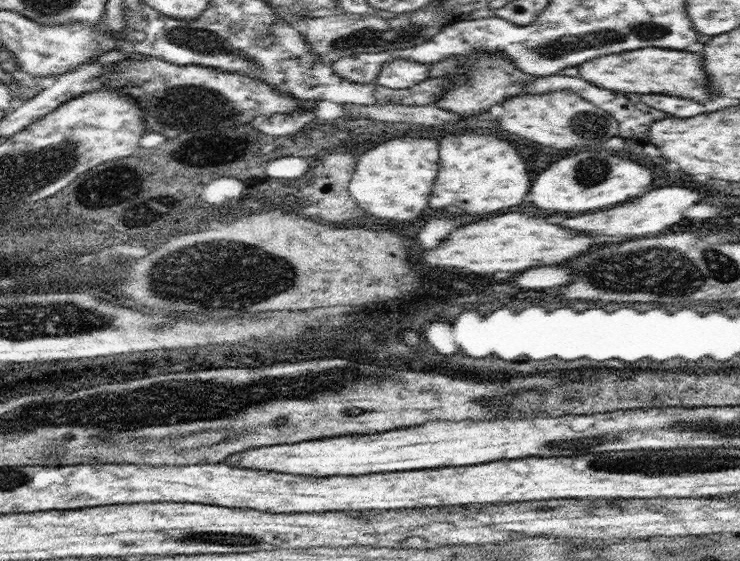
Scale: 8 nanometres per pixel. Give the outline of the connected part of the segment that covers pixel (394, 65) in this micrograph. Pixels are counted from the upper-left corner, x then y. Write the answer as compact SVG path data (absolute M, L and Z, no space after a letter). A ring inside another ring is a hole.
M396 58L382 66L376 81L382 86L398 90L416 86L428 78L429 66L416 60Z

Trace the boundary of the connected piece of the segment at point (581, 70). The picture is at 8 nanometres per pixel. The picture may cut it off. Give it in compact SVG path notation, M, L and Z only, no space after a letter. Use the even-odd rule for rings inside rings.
M646 47L618 54L608 54L592 58L577 66L576 75L598 86L616 92L638 92L641 94L674 94L704 104L716 96L706 88L704 58L697 49L674 50Z

